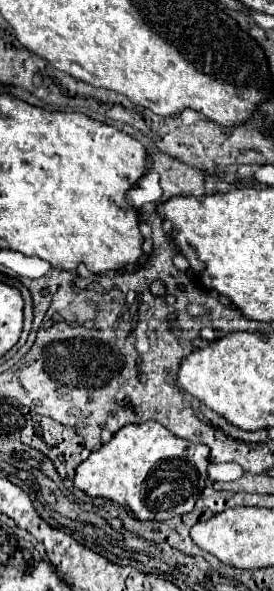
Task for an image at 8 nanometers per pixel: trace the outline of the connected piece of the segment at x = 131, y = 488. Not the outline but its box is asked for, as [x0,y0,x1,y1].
[74,421,208,521]

